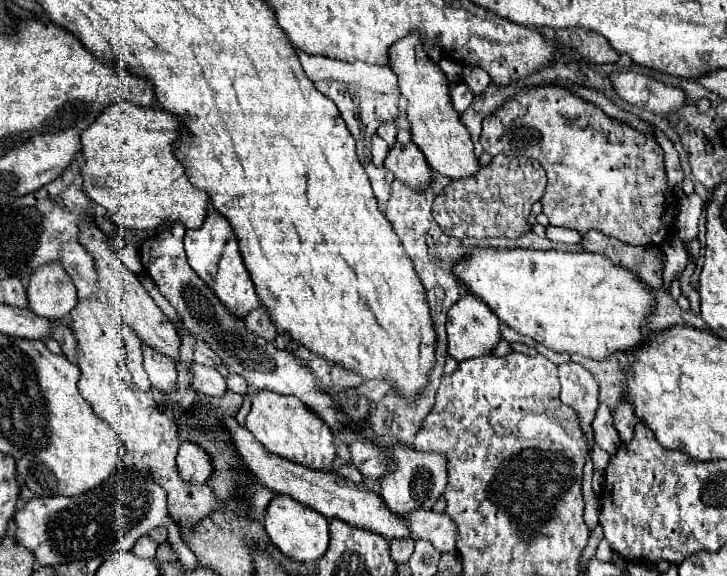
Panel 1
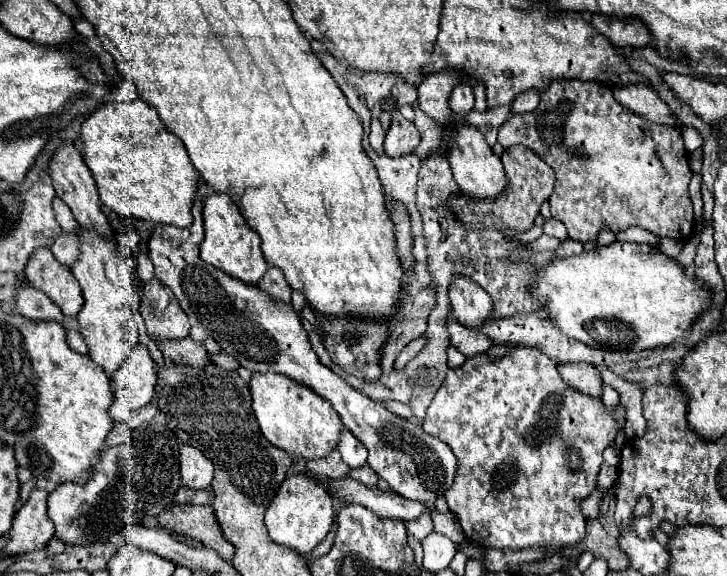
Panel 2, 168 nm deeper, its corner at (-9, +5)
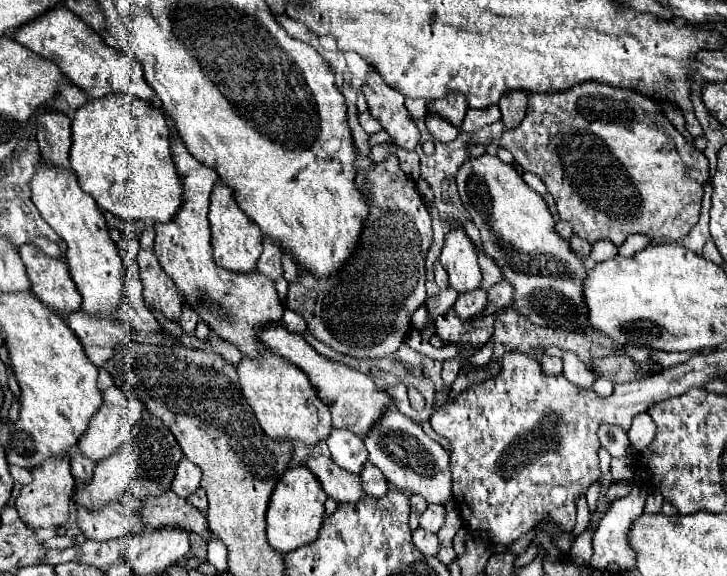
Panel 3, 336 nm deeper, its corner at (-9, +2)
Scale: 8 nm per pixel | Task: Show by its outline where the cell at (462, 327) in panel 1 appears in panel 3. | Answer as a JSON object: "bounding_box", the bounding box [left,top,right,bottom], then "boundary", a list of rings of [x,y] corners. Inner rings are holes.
{"bounding_box":[441,227,481,295],"boundary":[[[459,227],[445,235],[441,265],[449,273],[449,287],[459,295],[479,289],[481,271],[477,265],[477,249]]]}

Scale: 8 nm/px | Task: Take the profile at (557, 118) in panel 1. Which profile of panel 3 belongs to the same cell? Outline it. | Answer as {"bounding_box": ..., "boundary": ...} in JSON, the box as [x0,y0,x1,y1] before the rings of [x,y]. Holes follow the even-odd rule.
{"bounding_box":[499,83,709,245],"boundary":[[[581,83],[563,93],[533,95],[521,125],[503,131],[499,145],[515,157],[523,171],[541,177],[555,199],[559,219],[571,225],[573,235],[591,245],[599,239],[621,245],[625,237],[633,233],[677,241],[683,239],[699,219],[703,185],[709,181],[709,163],[703,151],[689,145],[663,117],[659,103],[653,103],[637,91],[603,83]]]}

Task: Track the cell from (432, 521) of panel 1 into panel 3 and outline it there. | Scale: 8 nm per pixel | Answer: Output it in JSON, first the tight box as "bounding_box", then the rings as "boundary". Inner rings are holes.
{"bounding_box":[305,457,369,503],"boundary":[[[311,457],[305,461],[305,467],[315,473],[325,493],[335,499],[335,503],[361,503],[361,499],[369,497],[361,487],[359,475],[343,471],[339,465],[333,463],[333,459]]]}

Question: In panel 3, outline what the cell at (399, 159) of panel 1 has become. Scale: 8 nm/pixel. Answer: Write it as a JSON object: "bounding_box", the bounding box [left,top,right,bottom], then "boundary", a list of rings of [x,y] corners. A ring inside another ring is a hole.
{"bounding_box":[363,67,419,151],"boundary":[[[373,67],[367,83],[363,85],[363,95],[371,115],[391,135],[393,143],[401,149],[413,151],[419,143],[419,129],[403,105],[405,97],[389,87]]]}

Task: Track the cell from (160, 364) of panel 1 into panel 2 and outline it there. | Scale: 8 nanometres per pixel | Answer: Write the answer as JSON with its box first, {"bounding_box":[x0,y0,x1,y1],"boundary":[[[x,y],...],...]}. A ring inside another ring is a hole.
{"bounding_box":[141,278,189,340],"boundary":[[[157,278],[143,282],[141,316],[149,336],[155,340],[181,340],[189,336],[189,318],[181,310],[175,294]]]}

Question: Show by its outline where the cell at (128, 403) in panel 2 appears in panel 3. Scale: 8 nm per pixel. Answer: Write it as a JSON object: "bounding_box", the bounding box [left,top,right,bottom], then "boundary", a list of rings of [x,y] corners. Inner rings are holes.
{"bounding_box":[79,385,145,461],"boundary":[[[111,385],[109,389],[105,389],[103,391],[103,407],[99,409],[99,413],[95,413],[91,417],[89,429],[85,431],[83,439],[79,441],[81,453],[91,459],[97,459],[97,461],[113,455],[119,449],[119,445],[129,439],[129,433],[131,433],[133,425],[137,425],[141,421],[143,411],[145,411],[145,403],[141,399],[129,397],[121,387]]]}

